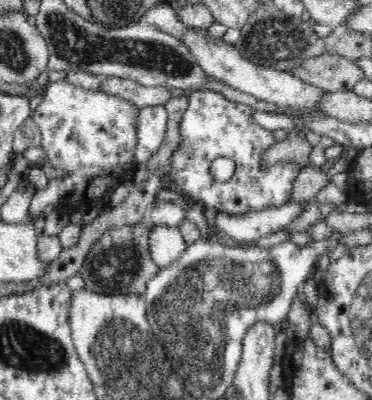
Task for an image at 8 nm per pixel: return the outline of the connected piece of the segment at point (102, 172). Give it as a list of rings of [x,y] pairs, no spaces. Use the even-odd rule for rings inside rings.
[[[66,79],[52,81],[45,89],[45,96],[38,104],[34,112],[34,122],[38,124],[41,131],[41,146],[48,156],[48,166],[60,171],[66,171],[68,177],[64,179],[52,179],[48,181],[47,187],[36,191],[30,205],[27,219],[36,219],[46,207],[55,208],[54,212],[60,209],[67,209],[68,212],[75,210],[87,211],[93,206],[100,204],[107,205],[110,196],[124,182],[130,181],[128,175],[135,168],[138,168],[135,159],[138,146],[138,107],[132,102],[108,95],[100,89],[84,89],[80,85],[74,85]]]

